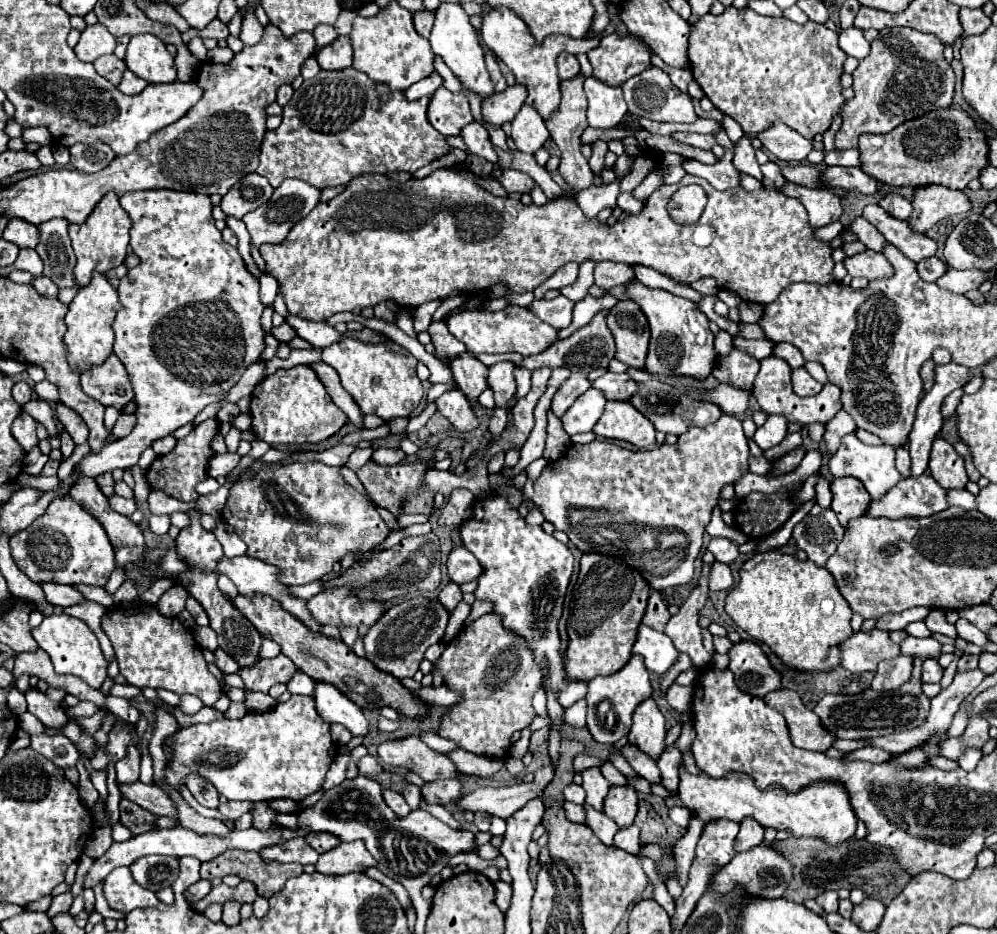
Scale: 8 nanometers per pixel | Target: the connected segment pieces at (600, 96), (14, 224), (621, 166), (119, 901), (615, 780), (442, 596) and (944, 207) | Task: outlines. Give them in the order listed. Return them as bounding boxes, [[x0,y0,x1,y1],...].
[[585,76,627,130],[3,218,39,248],[611,156,635,178],[105,866,161,914],[601,762,627,786],[437,582,461,614],[907,184,971,234]]

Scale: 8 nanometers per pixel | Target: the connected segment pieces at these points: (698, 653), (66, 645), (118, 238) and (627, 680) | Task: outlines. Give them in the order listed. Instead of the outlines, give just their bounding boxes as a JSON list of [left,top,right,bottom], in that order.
[[665,562,711,668],[33,614,109,688],[69,194,131,286],[587,654,651,744]]

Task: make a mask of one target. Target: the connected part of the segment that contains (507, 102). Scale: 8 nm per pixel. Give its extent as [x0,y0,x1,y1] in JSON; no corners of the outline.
[481,86,527,126]

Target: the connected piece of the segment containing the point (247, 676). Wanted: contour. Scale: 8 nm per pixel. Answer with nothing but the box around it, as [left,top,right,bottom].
[239,654,295,694]

